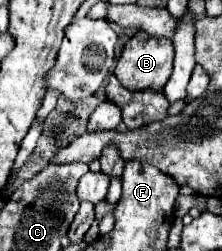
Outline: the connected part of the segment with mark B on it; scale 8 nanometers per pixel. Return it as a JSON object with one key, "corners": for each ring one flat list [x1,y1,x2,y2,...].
{"corners":[[138,31,136,35,132,35,126,41,126,45,118,57,114,75,122,83,122,87,126,87,128,91,144,91,144,89,162,91,162,87,166,85,166,81,170,79,170,73,172,73,172,59,174,59,172,41,154,39,142,31]]}

